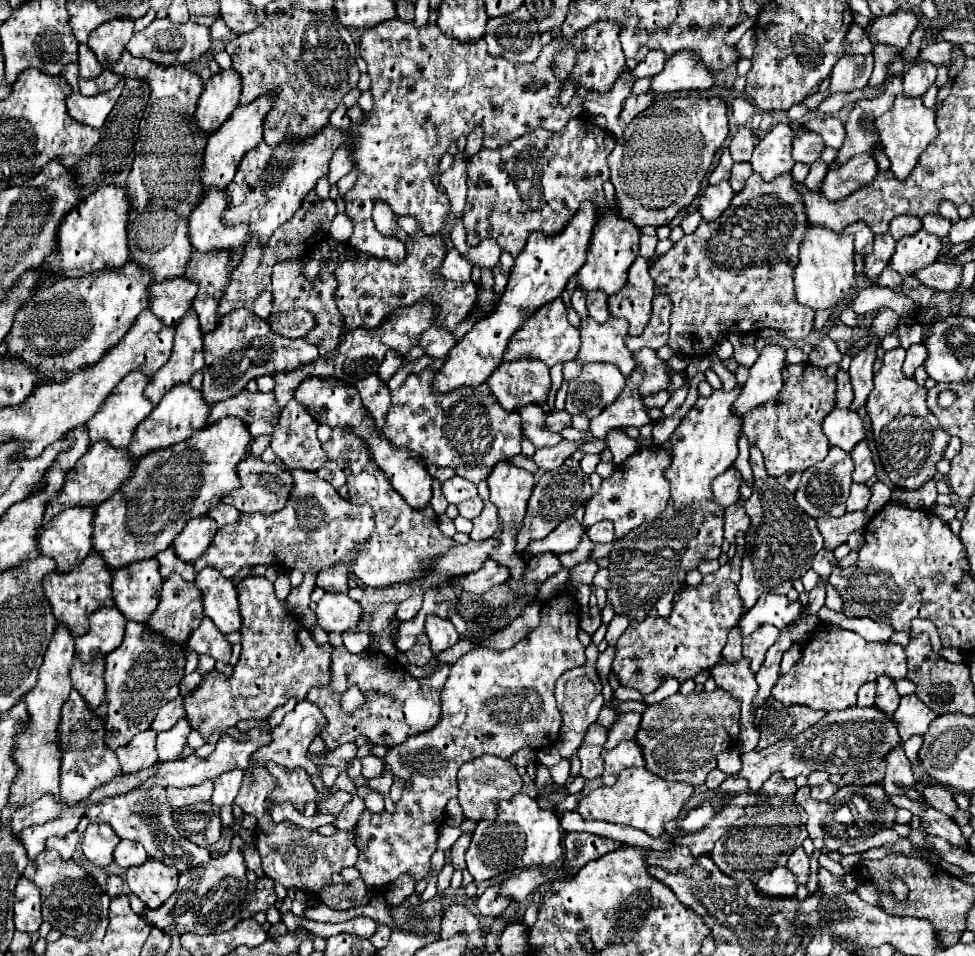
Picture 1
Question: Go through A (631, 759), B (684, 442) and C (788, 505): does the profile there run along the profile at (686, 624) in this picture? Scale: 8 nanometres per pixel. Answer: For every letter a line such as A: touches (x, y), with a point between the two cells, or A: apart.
A: apart
B: touches (655, 610)
C: touches (740, 597)

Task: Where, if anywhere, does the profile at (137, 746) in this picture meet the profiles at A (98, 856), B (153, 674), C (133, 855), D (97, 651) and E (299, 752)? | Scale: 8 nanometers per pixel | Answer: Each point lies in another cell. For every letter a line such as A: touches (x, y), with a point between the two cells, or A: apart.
A: apart
B: touches (131, 740)
C: apart
D: apart
E: apart

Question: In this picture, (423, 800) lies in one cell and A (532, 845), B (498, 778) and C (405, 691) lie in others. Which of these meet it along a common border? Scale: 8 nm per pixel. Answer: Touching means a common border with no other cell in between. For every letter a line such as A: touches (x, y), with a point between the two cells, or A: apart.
A: apart
B: touches (470, 761)
C: touches (436, 723)

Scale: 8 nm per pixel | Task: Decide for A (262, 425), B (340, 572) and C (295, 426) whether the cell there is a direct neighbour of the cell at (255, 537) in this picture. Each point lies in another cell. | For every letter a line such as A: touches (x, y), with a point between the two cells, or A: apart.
A: apart
B: touches (330, 565)
C: touches (303, 469)

